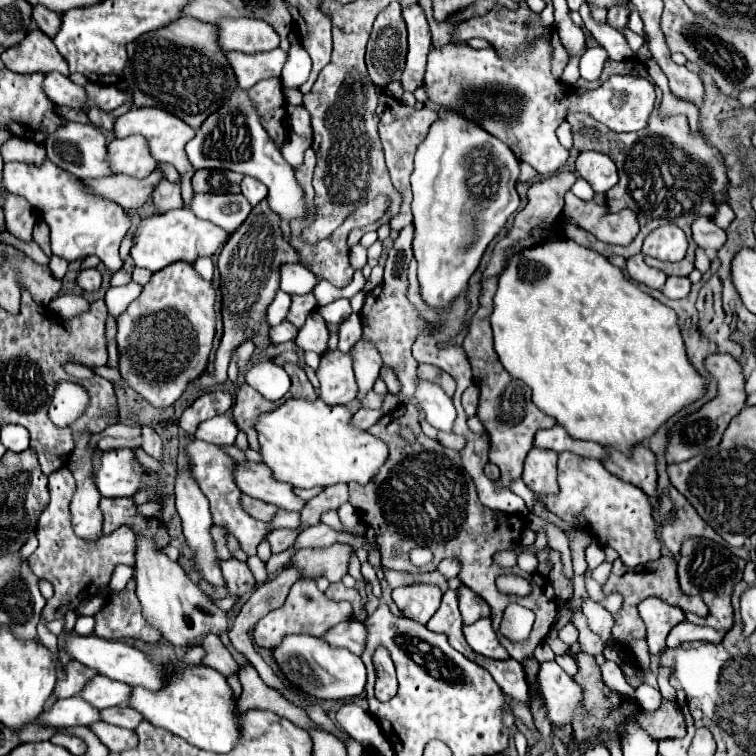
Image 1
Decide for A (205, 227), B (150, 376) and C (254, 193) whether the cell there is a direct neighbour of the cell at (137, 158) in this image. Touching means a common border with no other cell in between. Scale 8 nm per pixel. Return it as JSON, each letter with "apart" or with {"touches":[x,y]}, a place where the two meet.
{"A":"apart","B":"apart","C":"apart"}

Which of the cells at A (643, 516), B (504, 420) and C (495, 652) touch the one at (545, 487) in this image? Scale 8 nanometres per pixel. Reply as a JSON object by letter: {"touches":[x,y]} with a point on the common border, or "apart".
{"A":{"touches":[556,480]},"B":{"touches":[524,461]},"C":"apart"}

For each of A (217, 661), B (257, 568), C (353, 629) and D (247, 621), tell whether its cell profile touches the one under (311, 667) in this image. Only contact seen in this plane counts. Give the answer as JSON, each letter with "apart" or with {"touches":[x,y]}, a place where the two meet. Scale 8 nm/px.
{"A":"apart","B":"apart","C":{"touches":[340,647]},"D":{"touches":[299,691]}}

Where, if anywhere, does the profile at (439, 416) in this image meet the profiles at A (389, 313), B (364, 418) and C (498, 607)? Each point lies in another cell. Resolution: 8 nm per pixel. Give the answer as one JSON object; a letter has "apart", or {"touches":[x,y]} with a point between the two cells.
{"A":{"touches":[415,390]},"B":"apart","C":{"touches":[417,406]}}

